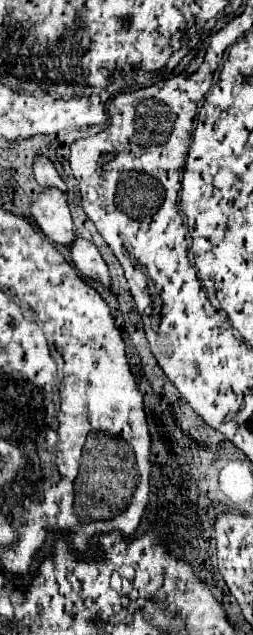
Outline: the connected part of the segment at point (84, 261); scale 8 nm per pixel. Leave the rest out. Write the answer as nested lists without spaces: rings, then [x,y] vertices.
[[[76,236],[76,240],[74,240],[72,246],[70,246],[70,256],[72,256],[72,262],[76,264],[76,268],[78,268],[84,276],[102,282],[104,286],[110,286],[108,266],[106,266],[106,262],[102,260],[98,248],[96,248],[90,240],[84,240],[84,238]]]

